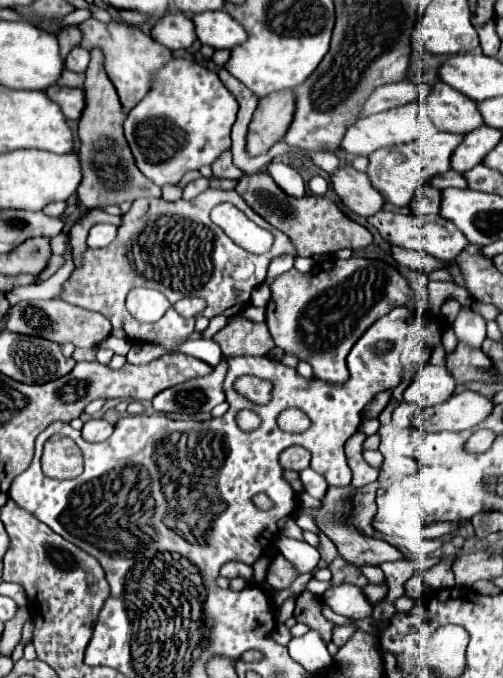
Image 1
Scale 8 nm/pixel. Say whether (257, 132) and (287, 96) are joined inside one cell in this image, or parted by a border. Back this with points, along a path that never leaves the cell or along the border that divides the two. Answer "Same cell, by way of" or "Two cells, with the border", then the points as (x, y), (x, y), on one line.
Same cell, by way of (272, 114)

